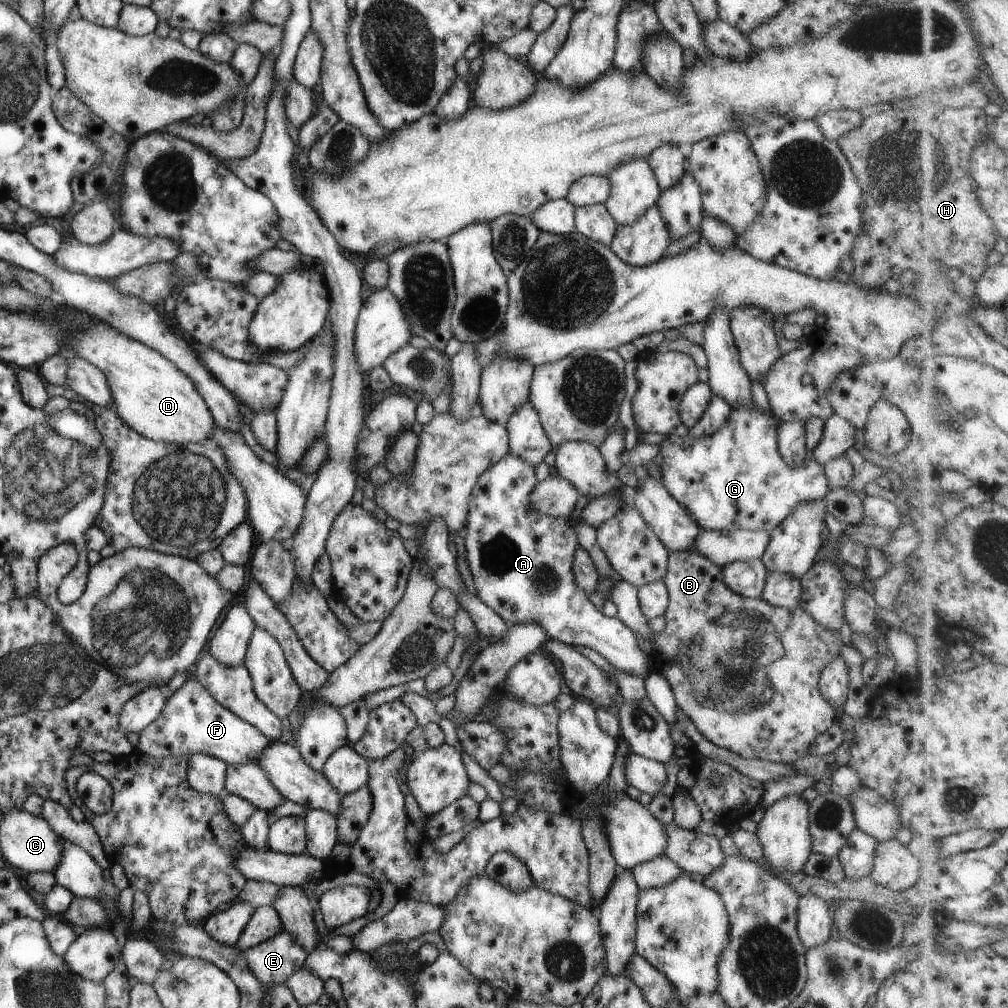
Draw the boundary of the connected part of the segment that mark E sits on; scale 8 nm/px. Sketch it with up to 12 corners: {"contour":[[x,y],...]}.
{"contour":[[283,928],[242,952],[253,977],[281,985],[306,958]]}

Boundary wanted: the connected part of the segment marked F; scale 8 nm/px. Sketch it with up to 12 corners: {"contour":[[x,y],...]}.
{"contour":[[194,679],[139,733],[149,757],[257,762],[270,741]]}

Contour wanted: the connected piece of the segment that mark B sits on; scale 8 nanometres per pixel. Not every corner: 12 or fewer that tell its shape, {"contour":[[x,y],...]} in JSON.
{"contour":[[671,553],[649,670],[714,746],[792,763],[838,632]]}

